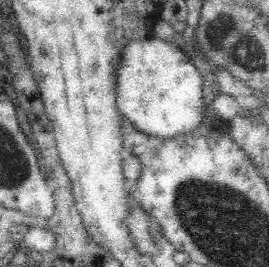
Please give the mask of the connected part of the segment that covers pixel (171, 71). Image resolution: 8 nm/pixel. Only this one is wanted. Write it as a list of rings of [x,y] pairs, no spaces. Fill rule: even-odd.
[[[148,32],[148,35],[145,37],[138,37],[137,39],[129,40],[121,50],[121,53],[118,57],[118,64],[115,66],[113,70],[114,77],[114,92],[115,92],[115,105],[118,110],[118,114],[120,116],[126,115],[126,119],[130,119],[136,128],[146,131],[146,133],[150,133],[150,135],[158,136],[158,137],[167,137],[191,131],[193,128],[196,128],[200,124],[204,124],[206,122],[206,118],[204,116],[204,104],[203,104],[203,93],[202,93],[202,83],[203,83],[203,75],[199,72],[200,70],[196,68],[194,63],[188,59],[186,56],[186,52],[180,48],[180,45],[176,42],[167,41],[164,39],[160,39],[155,37],[154,35]]]

